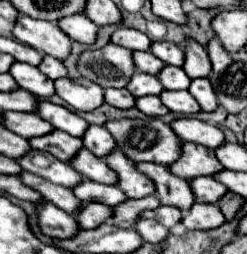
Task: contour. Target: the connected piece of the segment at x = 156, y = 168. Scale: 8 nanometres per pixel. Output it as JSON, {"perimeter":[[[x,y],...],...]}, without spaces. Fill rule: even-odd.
{"perimeter":[[[137,163],[135,167],[153,181],[155,195],[161,201],[161,205],[173,205],[183,213],[191,209],[195,199],[185,179],[175,177],[173,173],[169,173],[165,165],[159,165],[159,163]]]}

